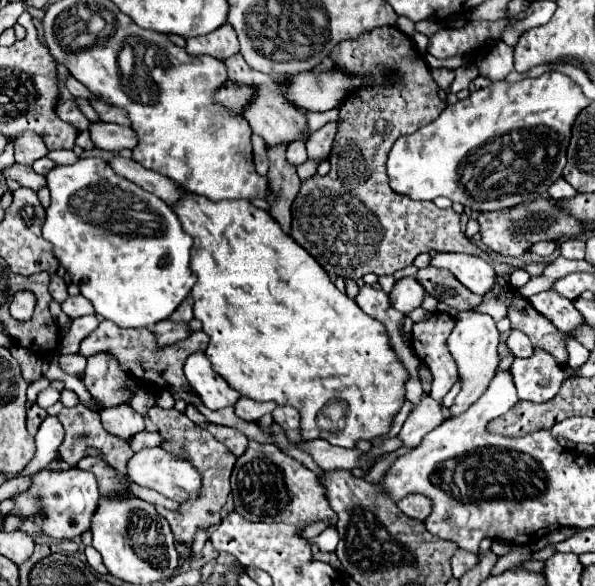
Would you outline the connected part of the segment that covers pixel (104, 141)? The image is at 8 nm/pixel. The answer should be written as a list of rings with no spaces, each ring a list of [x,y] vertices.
[[[91,124],[89,126],[93,144],[101,150],[107,152],[121,152],[121,150],[133,150],[137,146],[137,134],[129,126],[119,126],[119,124]]]

